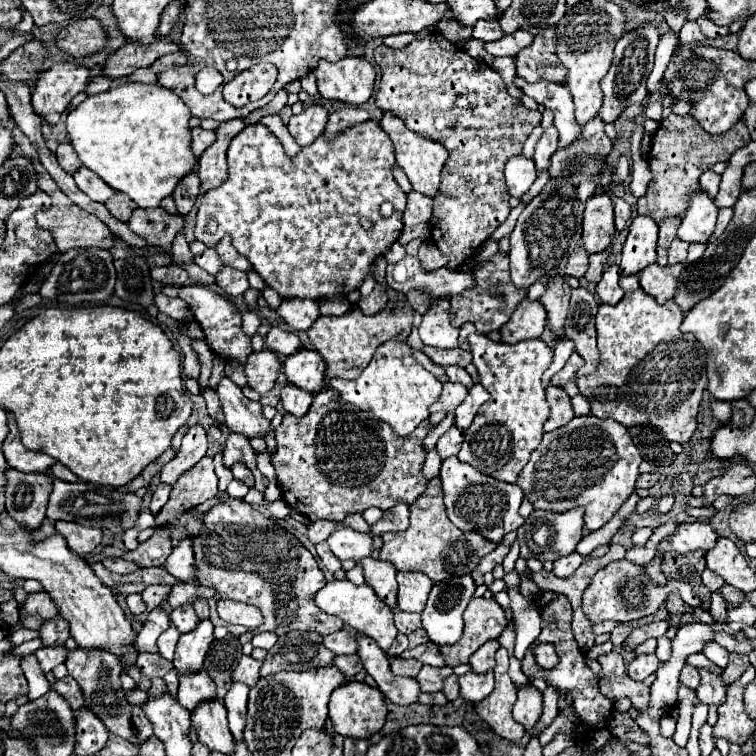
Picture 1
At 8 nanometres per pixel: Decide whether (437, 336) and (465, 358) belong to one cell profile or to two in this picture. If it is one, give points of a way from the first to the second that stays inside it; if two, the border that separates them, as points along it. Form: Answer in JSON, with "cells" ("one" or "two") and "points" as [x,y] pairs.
{"cells":"two","points":[[424,345],[443,349],[456,349],[458,347]]}

